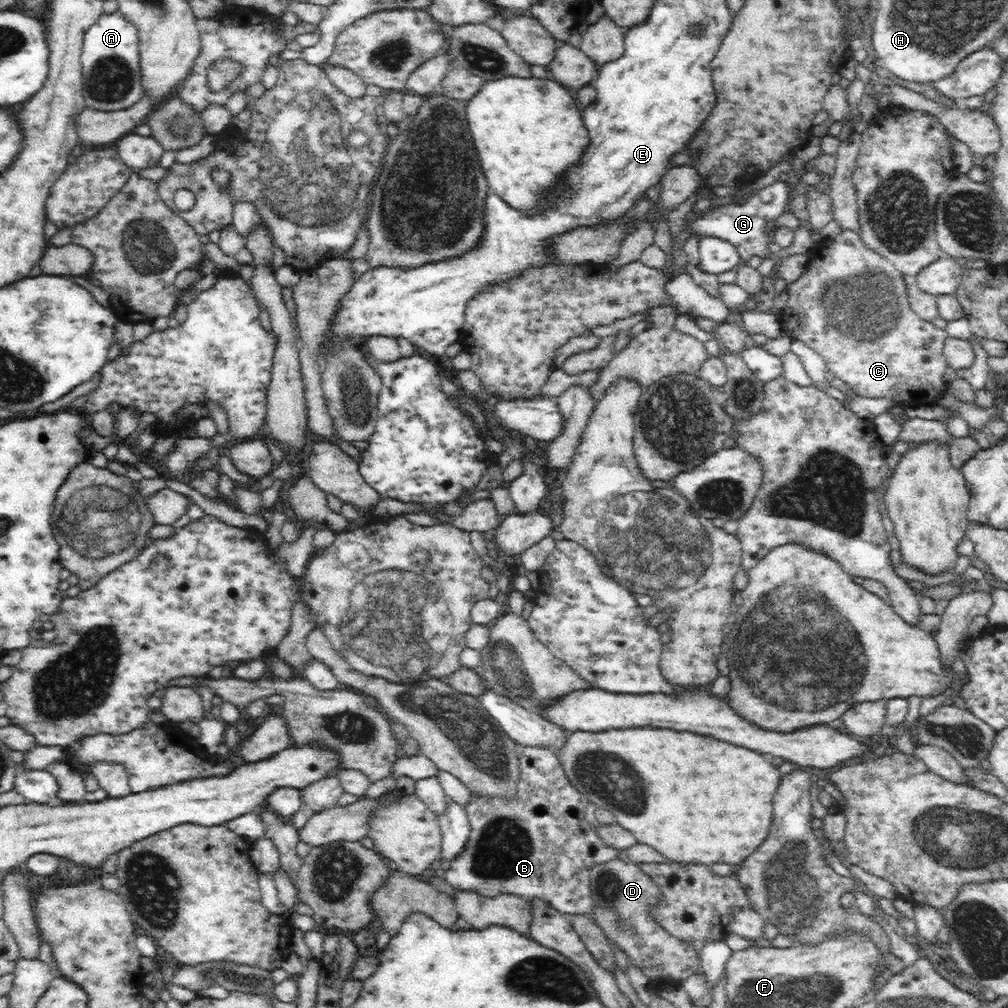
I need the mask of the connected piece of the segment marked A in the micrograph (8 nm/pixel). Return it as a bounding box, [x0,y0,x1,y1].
[81,13,142,112]

